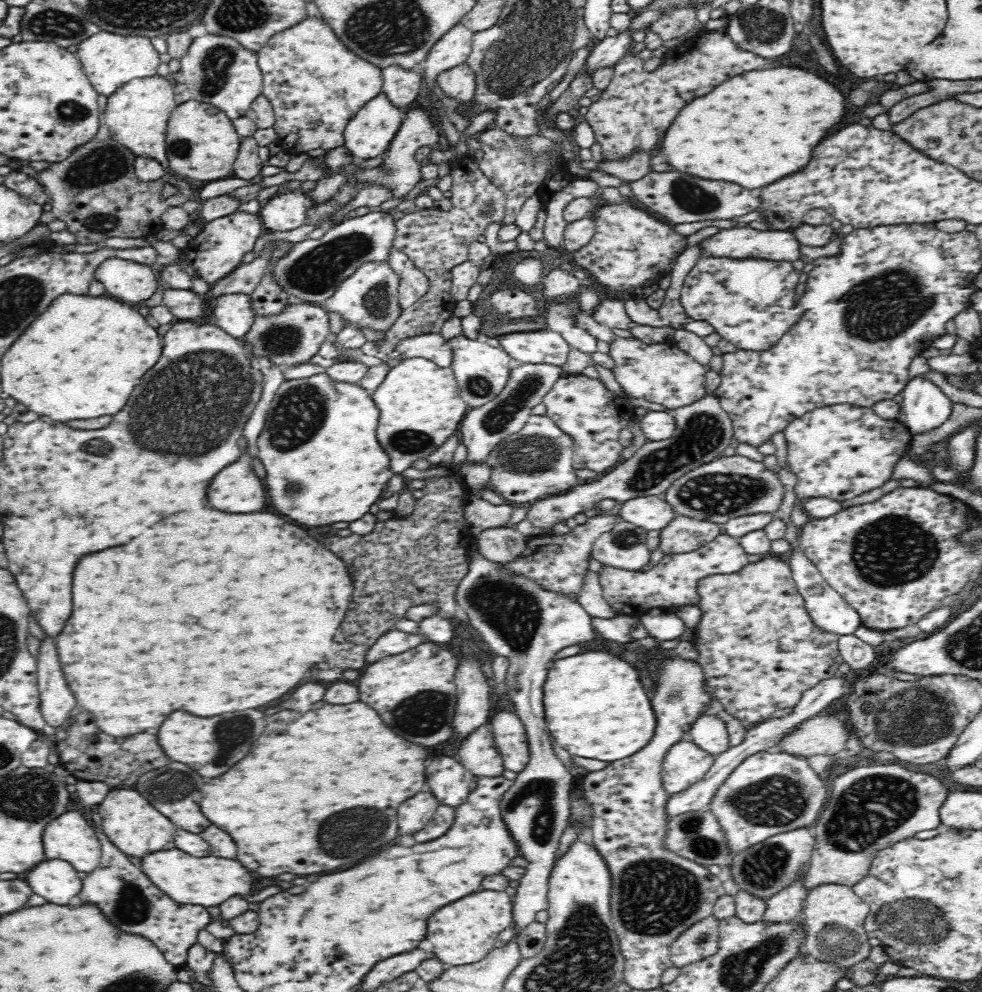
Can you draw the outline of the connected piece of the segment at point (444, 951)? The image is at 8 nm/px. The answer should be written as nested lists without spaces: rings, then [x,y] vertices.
[[[482,890],[454,904],[440,908],[427,922],[428,942],[436,948],[434,956],[447,966],[466,965],[482,960],[495,949],[496,937],[513,924],[513,900],[506,891]]]

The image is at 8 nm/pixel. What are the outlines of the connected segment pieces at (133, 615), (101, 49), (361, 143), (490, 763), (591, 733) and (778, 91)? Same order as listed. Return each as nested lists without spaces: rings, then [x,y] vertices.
[[[202,508],[162,520],[158,522],[158,526],[152,526],[142,536],[130,540],[124,546],[108,548],[82,558],[82,562],[78,562],[74,570],[72,616],[66,622],[62,634],[58,634],[56,646],[64,678],[68,682],[68,688],[74,692],[78,704],[94,714],[96,724],[106,734],[116,738],[132,736],[138,732],[152,732],[154,728],[160,728],[166,716],[174,710],[186,710],[196,716],[216,716],[244,708],[260,708],[262,704],[270,704],[282,698],[286,692],[296,688],[302,682],[304,674],[312,668],[312,664],[322,662],[324,654],[330,650],[334,634],[348,610],[352,592],[352,578],[348,576],[344,562],[330,550],[320,546],[302,528],[288,524],[284,518],[270,512],[226,514],[214,508]]]
[[[105,30],[98,31],[77,45],[76,56],[80,58],[84,72],[96,88],[96,92],[108,97],[114,90],[134,78],[146,78],[156,75],[160,66],[160,53],[154,49],[147,37],[125,36]]]
[[[383,92],[369,100],[346,125],[344,145],[352,156],[384,154],[402,124],[402,112]]]
[[[480,726],[468,734],[458,746],[456,756],[472,775],[482,778],[503,777],[506,770],[488,726]]]
[[[586,652],[574,658],[560,658],[552,662],[548,680],[544,684],[544,706],[546,724],[554,742],[568,750],[572,756],[596,758],[611,763],[636,754],[655,734],[656,716],[642,684],[638,682],[638,672],[628,662],[606,652]]]
[[[800,68],[752,70],[722,82],[710,94],[684,106],[662,140],[662,152],[666,162],[678,172],[706,180],[734,182],[744,188],[760,188],[802,170],[810,162],[814,146],[830,128],[844,120],[844,108],[846,100],[842,92],[812,72]]]

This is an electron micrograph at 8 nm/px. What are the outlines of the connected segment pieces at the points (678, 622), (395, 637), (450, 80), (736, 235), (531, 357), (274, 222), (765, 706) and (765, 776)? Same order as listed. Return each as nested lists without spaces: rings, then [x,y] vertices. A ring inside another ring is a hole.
[[[670,610],[646,612],[640,619],[649,636],[660,642],[674,640],[686,632],[684,621]]]
[[[394,628],[378,637],[378,642],[374,642],[374,646],[367,650],[364,660],[367,664],[372,664],[385,656],[406,652],[426,641],[422,634],[404,633]]]
[[[464,62],[437,76],[440,88],[448,98],[456,98],[459,104],[472,104],[477,87],[474,71]]]
[[[732,227],[730,230],[725,230],[722,228],[712,238],[706,238],[701,243],[701,246],[704,252],[710,252],[707,256],[712,257],[758,258],[768,261],[793,263],[801,260],[804,255],[801,252],[801,245],[792,230],[754,230],[754,228],[750,227]]]
[[[552,330],[514,332],[502,334],[497,339],[516,363],[556,364],[563,367],[572,349],[560,333]]]
[[[300,191],[280,192],[263,204],[258,215],[267,232],[291,231],[305,223],[310,206],[310,198]]]
[[[770,554],[757,562],[748,562],[738,572],[710,574],[696,582],[700,622],[693,629],[692,642],[698,650],[705,682],[724,711],[738,721],[755,724],[772,719],[772,714],[798,704],[806,690],[838,672],[839,635],[816,626],[798,592],[789,564]]]
[[[763,751],[746,756],[710,798],[709,810],[724,831],[731,857],[782,832],[810,827],[826,804],[825,782],[804,757]]]

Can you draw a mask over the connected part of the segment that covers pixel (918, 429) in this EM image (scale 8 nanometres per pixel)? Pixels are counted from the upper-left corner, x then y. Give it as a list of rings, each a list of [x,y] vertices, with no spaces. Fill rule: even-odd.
[[[924,378],[909,380],[901,390],[901,408],[910,434],[924,434],[942,426],[952,412],[952,400]]]

